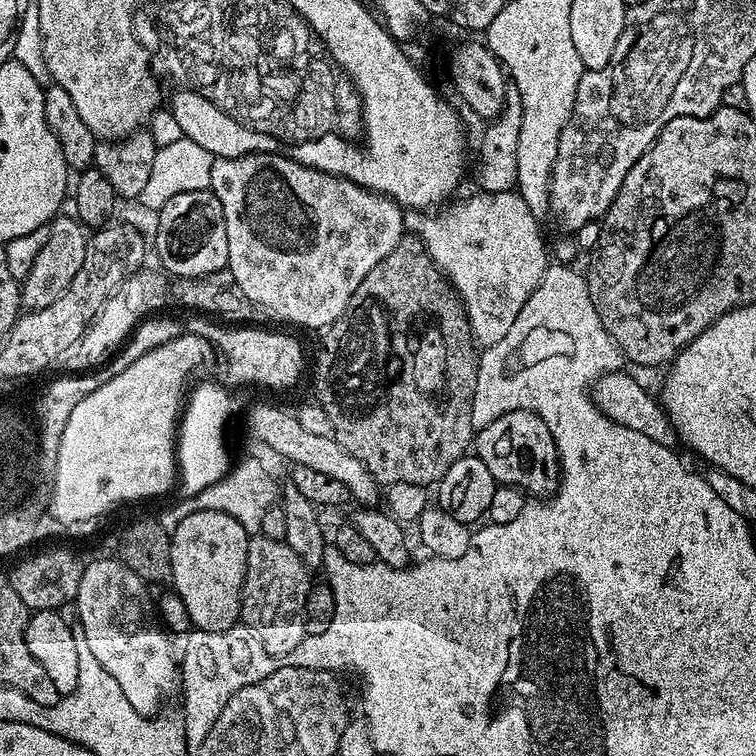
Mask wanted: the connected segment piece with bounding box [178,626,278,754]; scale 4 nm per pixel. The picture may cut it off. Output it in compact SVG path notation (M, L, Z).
M237 626L225 632L200 632L198 638L201 640L200 648L204 652L188 652L185 654L184 660L182 656L178 664L180 670L179 691L182 696L184 692L182 715L186 746L189 753L192 754L196 753L198 746L202 746L206 734L210 734L210 726L214 726L218 714L222 714L229 696L233 692L242 690L242 686L254 686L254 682L262 682L262 678L270 678L270 674L274 674L274 670L278 667L277 657L266 654L262 650L258 638L254 638L252 631L243 626Z

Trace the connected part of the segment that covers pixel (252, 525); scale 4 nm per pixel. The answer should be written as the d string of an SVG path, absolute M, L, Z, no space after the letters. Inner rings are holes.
M244 460L240 465L238 463L232 466L228 473L218 482L214 482L208 489L193 496L184 496L180 498L173 508L168 508L164 513L158 516L161 526L167 530L174 529L182 518L186 518L195 512L205 512L214 510L215 512L225 512L230 514L230 518L236 521L247 530L249 534L256 534L261 531L260 516L264 516L278 500L278 482L259 464L256 460Z

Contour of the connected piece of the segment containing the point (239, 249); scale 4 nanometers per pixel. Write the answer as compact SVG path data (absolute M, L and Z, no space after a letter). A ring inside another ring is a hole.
M279 151L255 152L238 158L213 159L210 170L210 191L222 202L222 214L226 218L226 242L228 243L228 267L227 271L234 274L234 282L242 286L242 294L250 298L257 306L264 309L265 313L277 316L288 324L297 324L300 328L327 329L346 310L354 290L362 286L362 278L386 258L405 239L406 231L403 226L405 209L397 204L391 196L385 196L383 192L374 192L371 188L364 188L355 184L347 176L333 174L331 171L323 172L320 168L311 168L308 164L299 164L288 156L279 156Z

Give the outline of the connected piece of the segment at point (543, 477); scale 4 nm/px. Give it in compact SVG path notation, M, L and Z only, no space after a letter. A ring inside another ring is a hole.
M514 410L502 415L475 433L474 452L486 462L497 485L512 485L532 498L551 497L560 487L560 455L546 422L538 414Z

